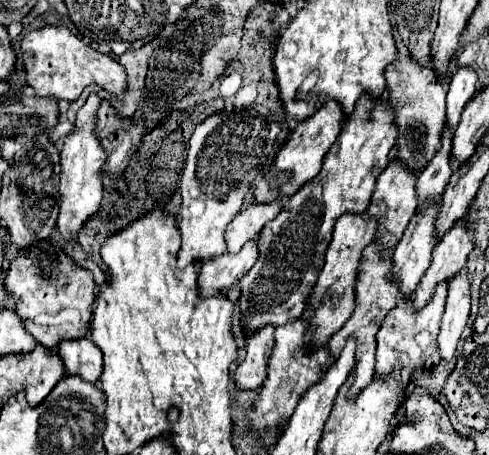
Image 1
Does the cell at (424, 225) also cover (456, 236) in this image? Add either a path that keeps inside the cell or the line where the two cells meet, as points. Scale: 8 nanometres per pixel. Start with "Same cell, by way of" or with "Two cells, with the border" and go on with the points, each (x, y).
Two cells, with the border (414, 293), (422, 276), (432, 263), (432, 254), (434, 248), (438, 245), (439, 239)

